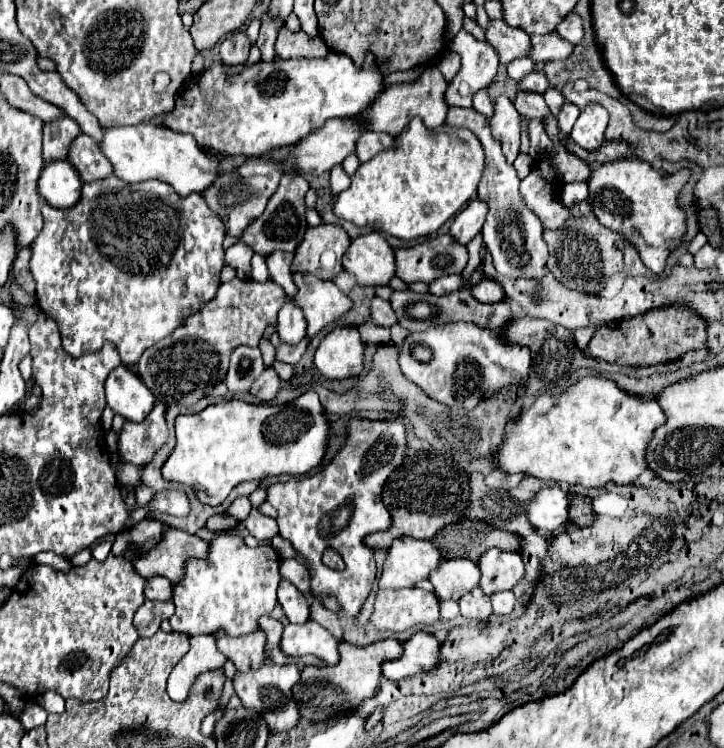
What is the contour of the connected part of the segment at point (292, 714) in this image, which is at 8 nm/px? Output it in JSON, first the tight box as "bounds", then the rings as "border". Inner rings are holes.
{"bounds":[233,662,301,732],"border":[[[265,662],[257,670],[235,674],[233,676],[233,686],[235,686],[237,696],[245,704],[245,708],[253,708],[253,710],[261,712],[261,716],[265,716],[265,722],[269,724],[271,730],[287,732],[299,720],[297,704],[291,700],[291,688],[299,680],[299,672],[301,670],[295,664],[291,664],[291,662],[289,664],[283,664],[283,666],[277,666],[273,662]]]}

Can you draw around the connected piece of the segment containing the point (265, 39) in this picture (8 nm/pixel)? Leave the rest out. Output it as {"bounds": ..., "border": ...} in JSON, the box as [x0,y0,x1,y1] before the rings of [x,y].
{"bounds":[257,12,283,62],"border":[[[263,12],[261,16],[261,32],[259,32],[259,38],[257,38],[257,46],[261,48],[261,54],[263,54],[263,62],[273,62],[275,60],[275,40],[277,40],[277,34],[279,30],[283,28],[281,24],[281,18],[279,16],[271,16],[269,12]]]}

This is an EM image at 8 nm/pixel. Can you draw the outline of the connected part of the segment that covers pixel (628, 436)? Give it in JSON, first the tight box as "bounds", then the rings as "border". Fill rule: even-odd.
{"bounds":[493,376,665,488],"border":[[[583,376],[565,392],[555,396],[539,396],[529,410],[523,410],[515,420],[507,422],[505,438],[493,452],[499,470],[507,474],[531,474],[539,480],[555,480],[565,484],[581,484],[585,488],[603,488],[605,484],[631,484],[645,470],[645,442],[657,424],[665,422],[665,412],[655,400],[639,400],[617,388],[601,376]]]}

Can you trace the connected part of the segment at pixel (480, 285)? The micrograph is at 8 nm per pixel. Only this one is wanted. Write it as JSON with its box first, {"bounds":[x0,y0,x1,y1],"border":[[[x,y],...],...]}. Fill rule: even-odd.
{"bounds":[471,278,505,304],"border":[[[483,278],[475,286],[471,286],[471,294],[473,294],[473,298],[477,298],[483,304],[493,304],[493,302],[505,300],[503,286],[497,280],[491,280],[491,278]]]}

